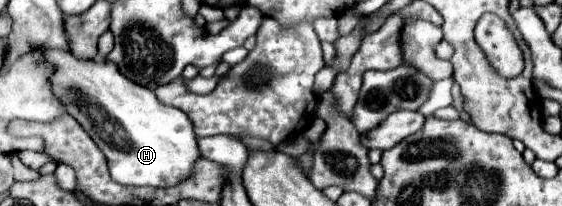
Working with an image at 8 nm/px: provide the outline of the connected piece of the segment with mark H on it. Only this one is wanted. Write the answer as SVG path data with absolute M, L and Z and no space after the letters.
M45 50L43 60L57 68L51 78L53 94L61 98L67 112L81 122L83 130L101 148L117 184L167 188L193 174L201 152L195 126L185 112L161 104L153 90L129 82L109 60L79 60L69 50Z

